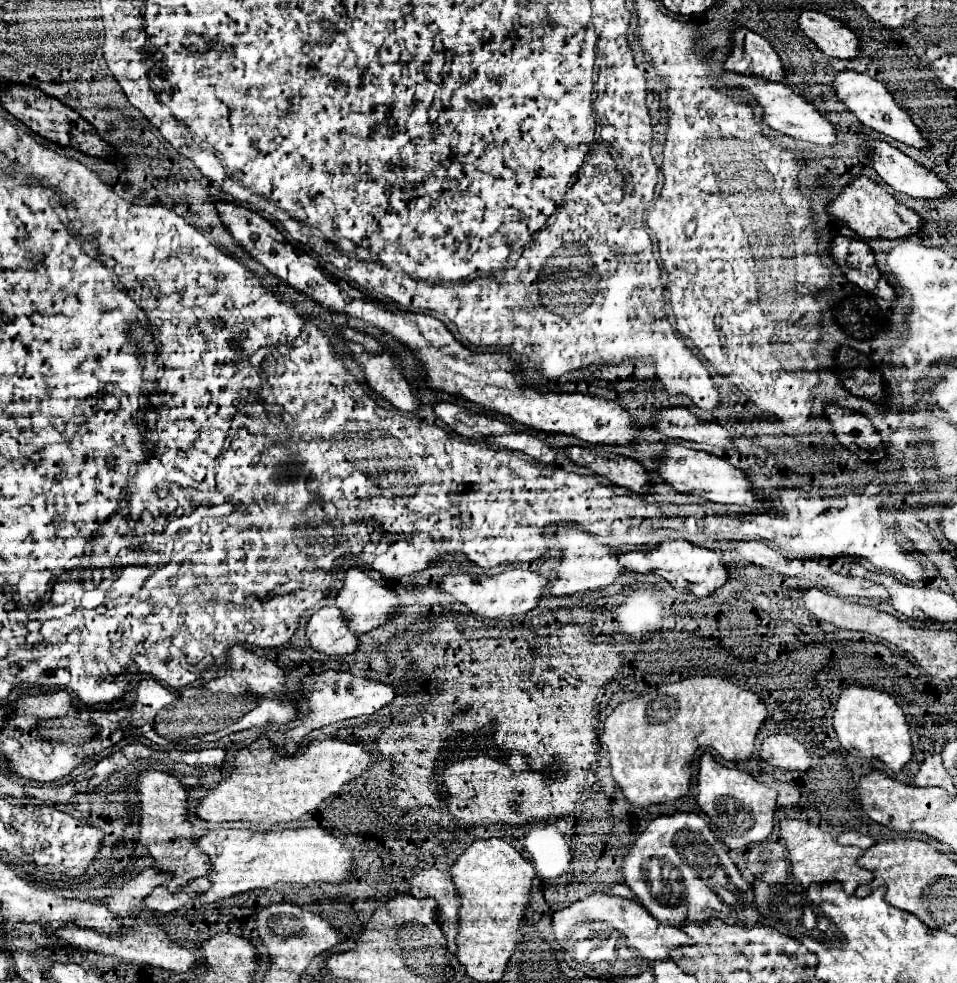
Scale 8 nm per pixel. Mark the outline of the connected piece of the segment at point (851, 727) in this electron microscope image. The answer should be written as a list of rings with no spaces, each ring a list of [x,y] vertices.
[[[859,686],[845,688],[837,702],[833,728],[837,732],[839,742],[851,754],[865,754],[865,758],[869,760],[881,760],[893,772],[903,770],[903,766],[913,756],[909,724],[905,720],[905,714],[887,692],[875,688],[859,688]]]

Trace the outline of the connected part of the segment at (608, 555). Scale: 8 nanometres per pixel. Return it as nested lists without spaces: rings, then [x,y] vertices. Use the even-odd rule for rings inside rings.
[[[559,528],[557,538],[565,544],[563,556],[559,560],[559,576],[553,578],[553,596],[573,596],[573,594],[587,594],[587,592],[599,592],[609,586],[613,586],[621,574],[629,572],[617,562],[617,556],[623,554],[623,550],[615,550],[611,546],[605,546],[595,540],[595,536],[589,536],[587,532],[579,532],[577,528]]]

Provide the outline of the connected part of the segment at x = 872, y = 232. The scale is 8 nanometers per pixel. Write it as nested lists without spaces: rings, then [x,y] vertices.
[[[865,176],[855,178],[847,188],[843,188],[843,194],[839,194],[829,204],[829,212],[835,218],[845,220],[849,224],[849,228],[853,228],[863,240],[871,240],[871,238],[887,238],[887,240],[907,238],[907,236],[919,234],[921,228],[923,228],[923,218],[921,216],[917,216],[913,210],[899,204],[883,186],[875,184],[873,180],[869,180]]]

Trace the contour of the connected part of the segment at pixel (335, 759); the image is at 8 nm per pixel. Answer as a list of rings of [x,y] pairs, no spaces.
[[[266,738],[239,750],[234,762],[235,772],[221,784],[213,786],[199,802],[199,818],[241,820],[261,826],[291,822],[315,810],[331,794],[339,794],[343,784],[355,780],[371,762],[371,754],[363,746],[339,738],[315,740],[301,754],[293,756],[282,756],[272,750],[267,754],[267,750],[255,750],[255,744],[266,744]]]

